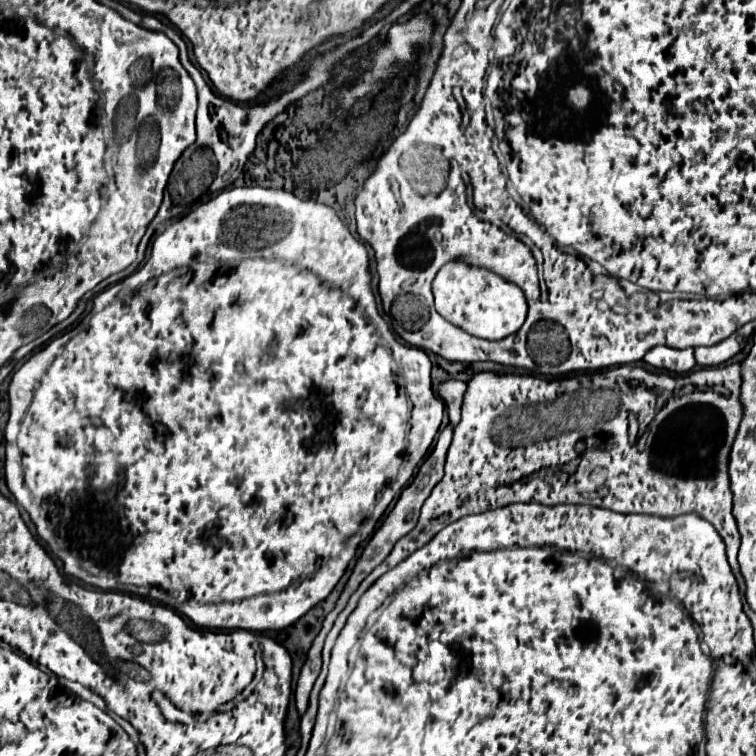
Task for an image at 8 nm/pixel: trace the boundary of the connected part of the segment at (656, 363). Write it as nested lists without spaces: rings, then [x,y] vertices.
[[[654,347],[644,355],[644,361],[652,367],[674,371],[674,373],[688,373],[694,369],[694,349],[672,349],[672,347]]]

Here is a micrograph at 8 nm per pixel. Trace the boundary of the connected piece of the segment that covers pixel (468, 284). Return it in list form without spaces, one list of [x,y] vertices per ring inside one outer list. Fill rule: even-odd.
[[[452,261],[444,265],[432,283],[432,291],[434,291],[436,311],[452,325],[480,339],[488,341],[504,339],[516,333],[526,319],[528,305],[524,293],[514,283],[504,281],[492,271],[464,265],[462,261]]]

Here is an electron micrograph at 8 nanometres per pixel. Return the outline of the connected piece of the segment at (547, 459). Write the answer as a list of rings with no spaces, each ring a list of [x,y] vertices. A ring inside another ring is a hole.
[[[740,365],[700,369],[700,371],[692,371],[692,373],[688,373],[688,375],[652,375],[652,373],[646,373],[646,369],[634,369],[634,373],[632,373],[630,377],[626,377],[626,379],[622,379],[622,381],[624,381],[624,383],[620,383],[622,387],[620,387],[616,381],[614,381],[614,383],[606,383],[606,385],[602,385],[602,383],[596,381],[596,383],[582,385],[582,387],[578,387],[576,391],[566,391],[566,393],[562,393],[562,385],[560,385],[560,383],[552,383],[552,381],[546,381],[546,379],[542,379],[542,377],[532,377],[532,375],[496,375],[496,373],[478,373],[476,377],[472,377],[472,379],[468,381],[468,391],[466,391],[466,395],[464,395],[464,405],[462,405],[462,421],[460,421],[458,427],[454,429],[454,439],[452,439],[452,445],[450,445],[448,455],[446,455],[446,473],[444,473],[442,481],[432,489],[430,497],[424,501],[424,507],[422,507],[418,525],[416,525],[408,535],[404,535],[404,537],[394,545],[392,553],[384,559],[384,563],[380,563],[380,565],[378,565],[378,567],[376,567],[376,569],[360,583],[360,587],[356,589],[356,593],[348,599],[346,609],[340,611],[338,619],[334,621],[334,627],[330,629],[330,633],[328,633],[328,637],[326,637],[324,651],[322,651],[324,667],[322,667],[318,679],[316,679],[316,685],[312,687],[310,705],[308,705],[306,713],[300,717],[300,733],[304,733],[304,731],[306,731],[306,733],[312,733],[314,717],[316,717],[316,709],[318,709],[318,693],[320,693],[320,689],[322,689],[322,685],[324,685],[324,679],[326,679],[326,669],[328,669],[328,663],[326,663],[326,661],[328,661],[328,657],[330,657],[330,649],[332,649],[332,645],[334,645],[334,641],[336,641],[340,629],[344,627],[348,615],[350,615],[352,609],[356,607],[360,595],[362,595],[362,593],[364,593],[378,577],[382,577],[386,571],[390,571],[392,567],[396,567],[400,561],[404,561],[404,559],[406,559],[408,555],[412,555],[416,549],[424,547],[424,545],[426,545],[440,529],[444,529],[446,525],[454,523],[456,519],[460,519],[460,517],[464,517],[464,515],[484,513],[484,511],[488,511],[488,509],[504,507],[504,505],[510,505],[510,503],[542,503],[542,505],[558,505],[558,503],[574,503],[574,505],[578,503],[578,505],[580,505],[580,503],[590,503],[590,505],[596,505],[596,507],[612,509],[612,511],[616,511],[616,513],[646,513],[646,515],[658,515],[658,517],[676,517],[676,515],[682,515],[682,513],[698,513],[702,519],[710,521],[710,523],[714,525],[714,529],[720,533],[720,537],[724,539],[724,543],[726,543],[726,555],[728,555],[728,563],[730,563],[732,571],[734,571],[734,573],[740,571],[740,569],[738,569],[738,561],[736,561],[738,545],[740,545],[740,539],[738,539],[740,533],[738,533],[736,521],[734,521],[734,517],[732,517],[732,491],[730,491],[730,481],[728,481],[728,453],[730,453],[732,441],[734,441],[734,437],[736,437],[740,419],[742,419],[742,407],[740,407],[740,401],[738,401],[738,397],[740,397],[740,383],[742,383],[742,377],[740,377]],[[708,405],[710,405],[712,409],[720,409],[720,429],[722,429],[720,437],[718,437],[718,435],[712,435],[712,431],[706,433],[708,429],[716,429],[716,417],[712,417],[712,409],[710,409]],[[652,409],[660,409],[660,411],[652,417]],[[692,429],[696,429],[696,435],[698,435],[698,437],[694,437],[694,441],[698,439],[696,453],[688,453],[688,449],[684,449],[684,453],[680,453],[680,449],[676,449],[676,445],[678,445],[680,439],[688,439],[688,437],[690,437],[690,443],[692,443]],[[658,433],[660,433],[662,441],[666,441],[666,443],[670,443],[670,439],[676,441],[676,445],[674,445],[672,449],[668,449],[668,453],[664,453],[664,447],[660,447],[660,461],[658,461],[658,453],[656,453]],[[598,467],[606,471],[606,481],[604,481],[602,485],[598,485],[598,487],[590,487],[590,473],[592,473],[594,469],[598,469]]]

